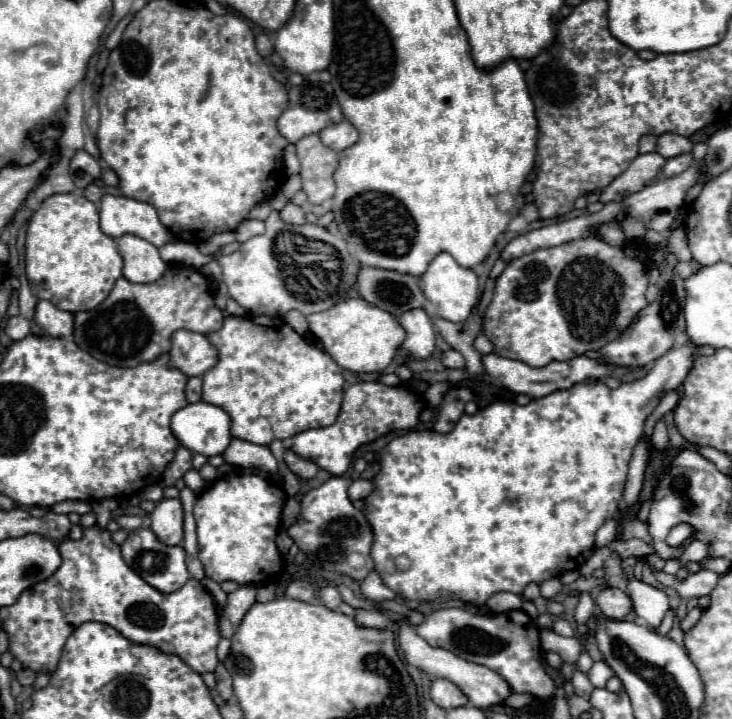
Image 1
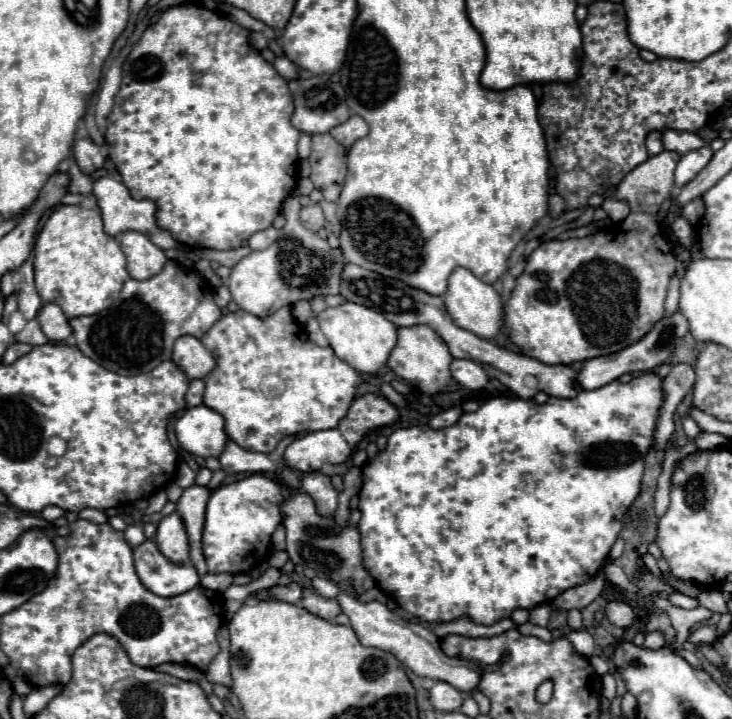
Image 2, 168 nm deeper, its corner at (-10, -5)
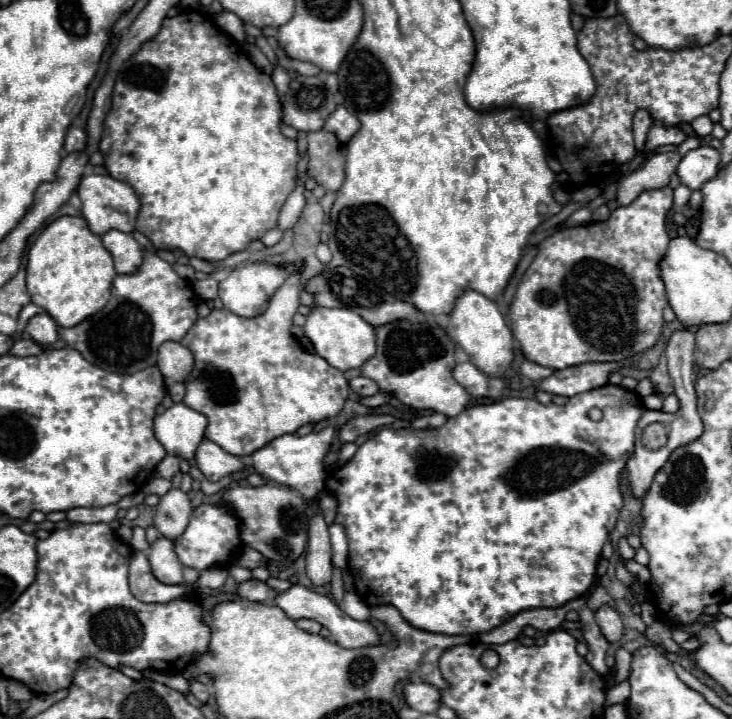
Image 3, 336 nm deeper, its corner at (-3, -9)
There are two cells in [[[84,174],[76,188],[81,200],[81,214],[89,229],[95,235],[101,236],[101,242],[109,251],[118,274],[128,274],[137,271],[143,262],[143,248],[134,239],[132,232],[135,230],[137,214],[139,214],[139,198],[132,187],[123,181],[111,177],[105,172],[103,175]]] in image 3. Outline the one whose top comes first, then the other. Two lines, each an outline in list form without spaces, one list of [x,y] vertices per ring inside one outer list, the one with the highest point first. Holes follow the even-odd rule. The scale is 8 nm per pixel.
[[[90,172],[84,174],[76,188],[77,195],[81,200],[80,216],[84,217],[89,229],[99,236],[107,233],[110,229],[118,229],[123,233],[132,234],[140,208],[139,198],[133,188],[128,183],[118,181],[105,172],[102,172],[103,175],[89,174]]]
[[[110,229],[101,235],[101,242],[109,251],[118,274],[137,271],[139,264],[143,262],[143,248],[130,233]]]

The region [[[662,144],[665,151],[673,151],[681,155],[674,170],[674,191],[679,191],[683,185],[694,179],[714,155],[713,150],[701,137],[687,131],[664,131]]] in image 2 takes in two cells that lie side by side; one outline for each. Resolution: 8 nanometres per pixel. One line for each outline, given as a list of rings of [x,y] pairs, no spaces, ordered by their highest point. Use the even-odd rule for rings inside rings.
[[[674,130],[663,132],[662,144],[665,151],[673,151],[675,154],[681,156],[690,154],[690,151],[698,150],[701,149],[701,147],[707,146],[707,143],[696,133]]]
[[[707,145],[701,147],[701,149],[690,151],[690,154],[681,156],[674,170],[674,191],[679,191],[683,185],[694,179],[708,165],[712,155],[714,155],[714,152]]]

